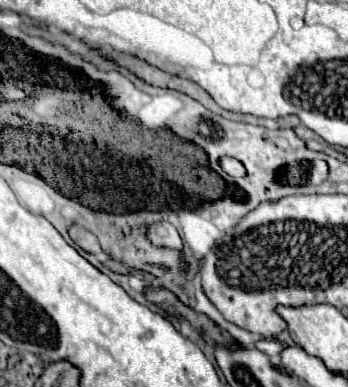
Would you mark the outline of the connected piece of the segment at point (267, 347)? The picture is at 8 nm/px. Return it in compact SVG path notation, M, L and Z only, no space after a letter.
M258 340L256 347L263 353L266 353L274 363L279 363L280 353L283 349L280 342L277 340Z

